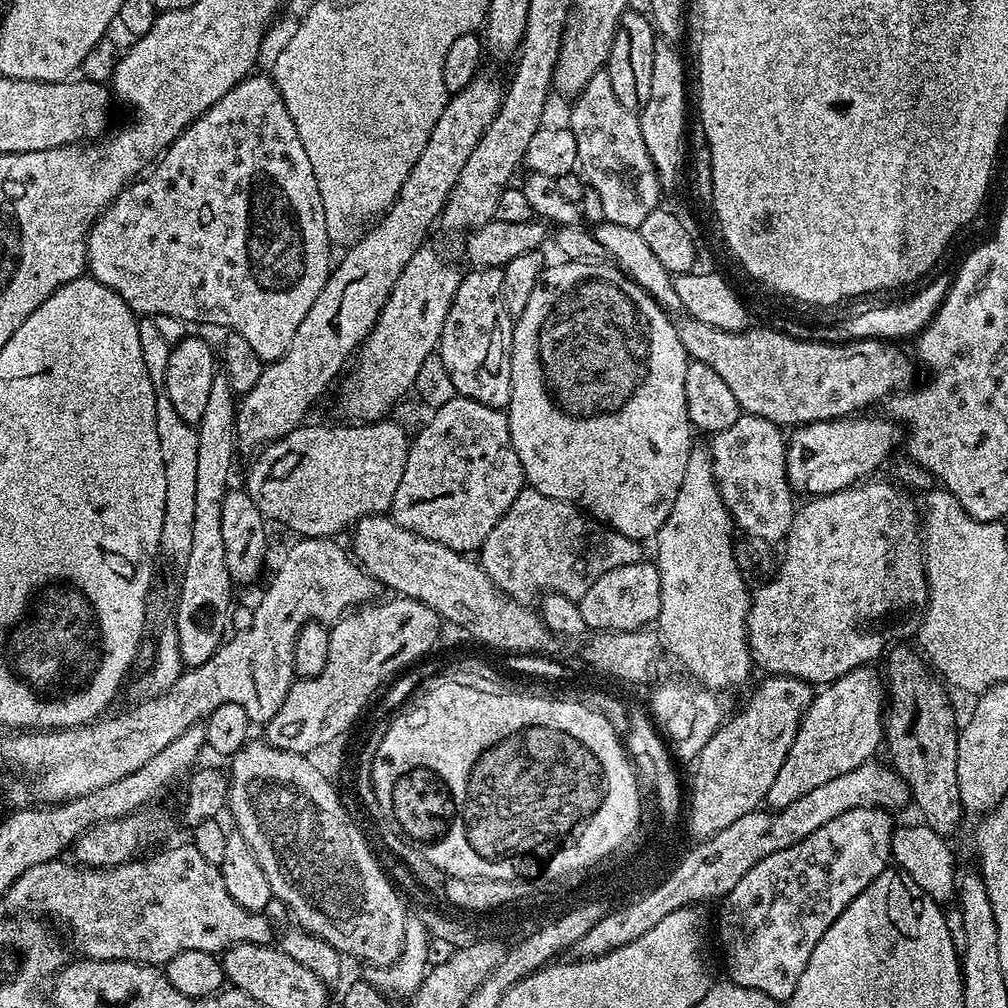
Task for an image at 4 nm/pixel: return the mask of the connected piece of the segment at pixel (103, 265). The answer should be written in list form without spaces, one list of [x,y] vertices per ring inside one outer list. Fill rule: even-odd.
[[[256,75],[245,76],[213,108],[204,111],[189,128],[184,129],[184,133],[177,140],[168,145],[159,157],[158,163],[147,175],[129,184],[123,192],[117,194],[115,202],[100,213],[86,237],[86,268],[91,279],[120,293],[129,308],[141,317],[173,316],[185,322],[193,320],[196,324],[217,324],[218,327],[224,328],[223,330],[236,332],[242,338],[246,338],[246,342],[250,342],[250,350],[254,350],[254,354],[258,354],[260,360],[271,362],[283,358],[289,348],[293,347],[298,326],[302,325],[302,320],[309,313],[314,298],[327,281],[330,273],[330,237],[327,232],[322,194],[314,178],[314,166],[310,166],[306,146],[302,146],[302,138],[298,138],[298,126],[294,126],[294,118],[290,118],[290,110],[286,110],[286,102],[276,89],[276,82],[271,75]]]

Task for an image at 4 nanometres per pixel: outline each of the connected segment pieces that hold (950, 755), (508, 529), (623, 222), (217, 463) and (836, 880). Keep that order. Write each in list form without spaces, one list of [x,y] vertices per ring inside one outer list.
[[[894,646],[887,651],[884,660],[888,697],[883,717],[884,744],[888,746],[891,767],[908,785],[911,801],[916,804],[921,821],[940,836],[950,838],[964,818],[961,791],[958,790],[957,738],[960,724],[958,720],[956,722],[945,685],[913,652],[908,646]]]
[[[525,486],[518,498],[514,498],[510,510],[506,510],[498,526],[490,530],[486,542],[478,550],[478,563],[496,587],[513,600],[532,602],[541,594],[557,592],[578,602],[582,594],[586,594],[586,590],[590,590],[590,586],[594,586],[594,582],[602,578],[602,574],[618,566],[630,566],[641,560],[640,548],[641,541],[616,532],[595,518],[589,518],[575,504],[570,504],[567,500],[550,498],[538,490]]]
[[[601,70],[590,78],[579,96],[575,97],[570,127],[578,142],[578,164],[591,191],[600,199],[603,219],[609,224],[639,228],[650,210],[661,207],[660,175],[656,172],[642,138],[637,113],[626,110],[614,94],[610,74]]]
[[[222,374],[216,375],[210,386],[210,399],[196,428],[198,434],[198,466],[194,493],[194,530],[190,530],[190,554],[182,561],[184,577],[180,580],[180,597],[176,600],[176,645],[181,665],[202,666],[225,643],[228,611],[232,608],[234,585],[230,570],[226,570],[226,549],[222,542],[222,502],[230,491],[228,479],[236,460],[237,393]]]
[[[852,808],[844,814],[838,814],[826,826],[818,826],[810,838],[802,838],[786,850],[770,852],[762,862],[758,862],[730,890],[721,907],[718,928],[728,957],[724,964],[728,967],[727,979],[743,988],[753,988],[777,1002],[787,1002],[802,978],[802,970],[814,954],[814,946],[822,942],[822,934],[834,926],[834,922],[889,867],[892,860],[892,833],[894,823],[883,808]]]

